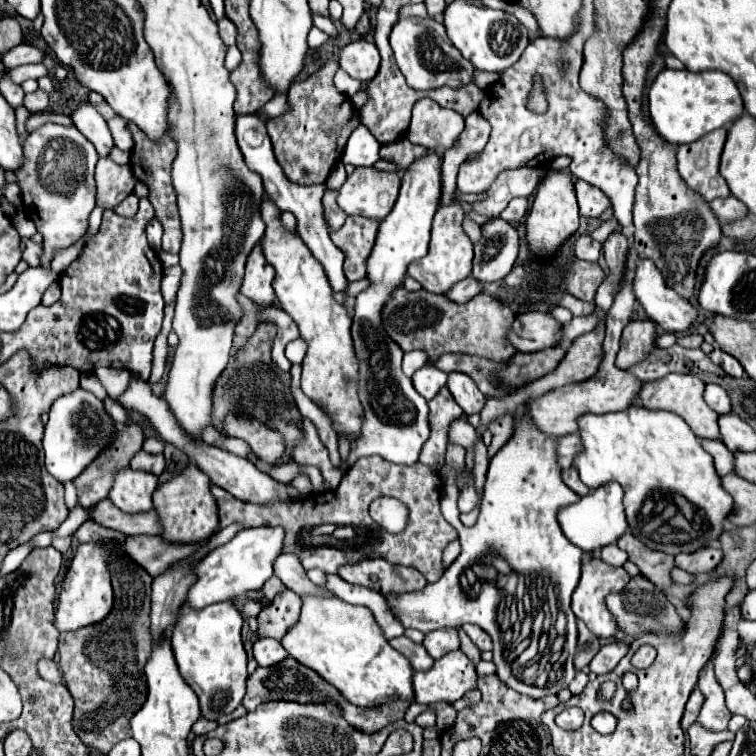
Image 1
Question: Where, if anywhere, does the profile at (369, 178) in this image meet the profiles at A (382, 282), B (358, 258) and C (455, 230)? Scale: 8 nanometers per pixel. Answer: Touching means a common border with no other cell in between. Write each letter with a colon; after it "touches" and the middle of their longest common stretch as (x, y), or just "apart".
A: touches (396, 199)
B: touches (364, 216)
C: apart

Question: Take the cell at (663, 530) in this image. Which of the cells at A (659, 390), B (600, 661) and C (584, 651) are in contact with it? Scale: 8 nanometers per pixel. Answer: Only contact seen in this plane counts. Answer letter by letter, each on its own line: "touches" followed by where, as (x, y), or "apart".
A: touches (672, 413)
B: apart
C: apart

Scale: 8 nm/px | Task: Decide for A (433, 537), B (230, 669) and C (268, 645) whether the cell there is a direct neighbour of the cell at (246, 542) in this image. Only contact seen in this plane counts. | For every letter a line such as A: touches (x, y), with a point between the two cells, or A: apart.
A: touches (271, 526)
B: touches (206, 606)
C: apart

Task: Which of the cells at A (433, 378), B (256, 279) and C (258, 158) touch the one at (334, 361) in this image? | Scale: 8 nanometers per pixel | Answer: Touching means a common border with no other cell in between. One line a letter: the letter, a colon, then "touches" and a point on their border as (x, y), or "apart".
A: apart
B: touches (271, 267)
C: touches (316, 259)

